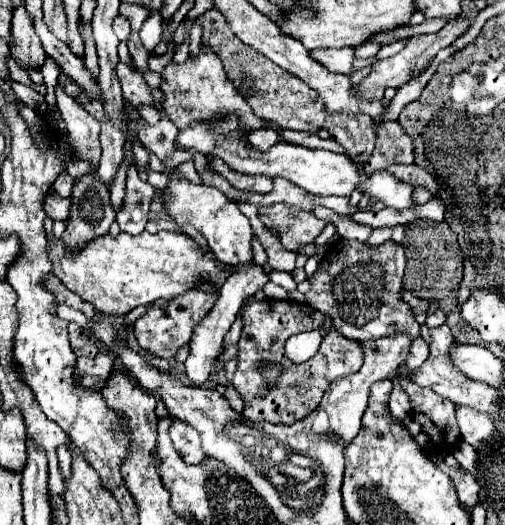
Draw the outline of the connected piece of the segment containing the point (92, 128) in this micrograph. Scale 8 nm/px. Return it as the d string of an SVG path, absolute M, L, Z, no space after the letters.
M59 83L55 85L55 99L67 123L69 141L71 141L71 147L77 151L77 157L97 165L99 163L99 139L97 139L99 121L93 119L75 97L67 95Z

